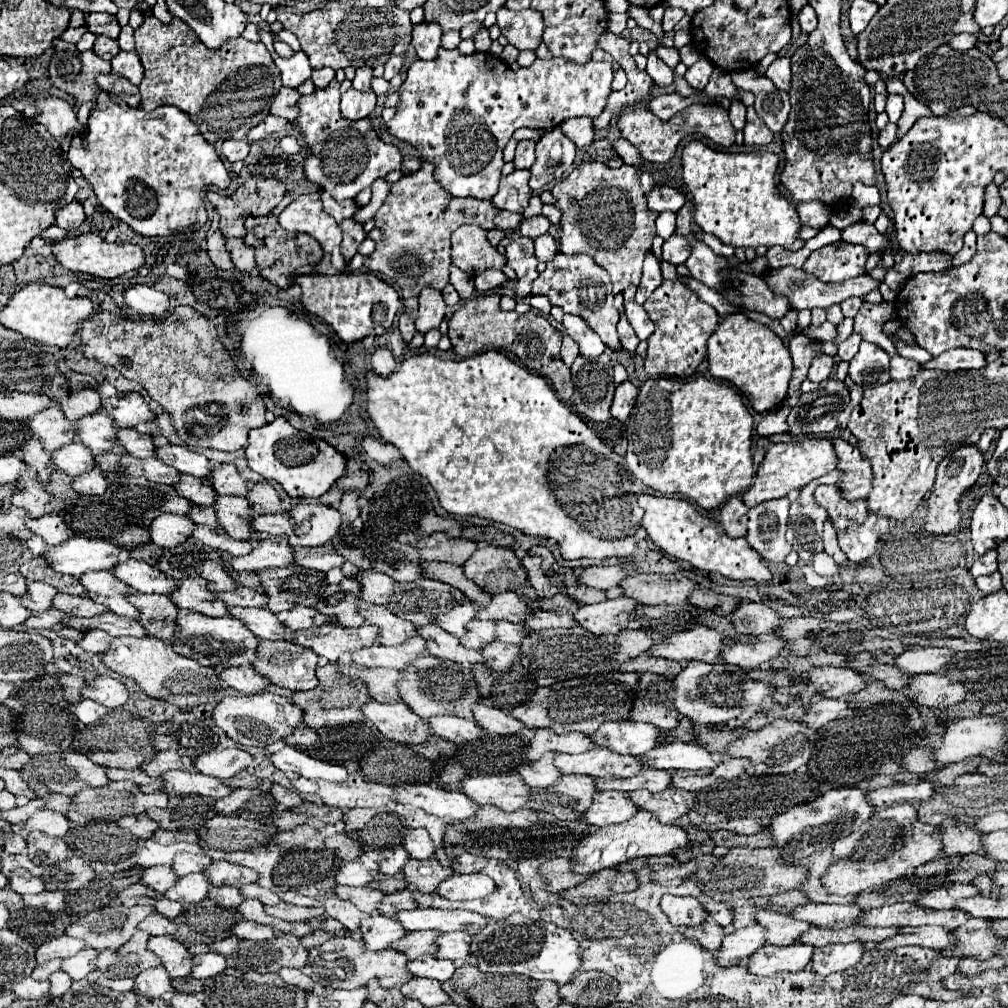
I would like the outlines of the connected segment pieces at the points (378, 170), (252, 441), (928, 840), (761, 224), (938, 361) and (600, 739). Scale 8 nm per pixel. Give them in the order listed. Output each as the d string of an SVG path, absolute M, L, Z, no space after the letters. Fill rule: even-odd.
M333 80L325 90L315 90L311 96L301 96L297 102L301 114L295 120L295 126L301 130L301 136L309 146L305 176L329 192L337 202L355 198L377 178L385 178L389 172L401 168L401 152L379 140L369 118L363 118L363 122L349 122L341 118L339 96L341 92L337 80Z
M281 416L275 418L271 424L265 424L249 432L245 456L253 472L261 474L265 480L279 482L291 498L319 498L345 472L343 454L335 452L335 448L329 446L325 440L295 430Z
M901 804L877 810L859 830L833 842L831 850L833 864L821 876L821 884L827 890L827 894L847 896L859 894L869 888L875 890L877 886L897 878L913 876L913 872L921 864L941 854L941 842L935 826L917 822L915 808L909 804Z
M689 142L683 148L683 178L695 202L695 224L729 246L785 246L799 250L805 240L799 238L801 220L793 202L785 200L775 184L779 156L771 152L717 152L701 142Z
M951 348L951 350L945 350L943 354L931 358L929 362L921 364L921 368L939 368L939 370L965 370L965 368L983 368L987 362L995 360L999 356L997 350L991 350L985 354L979 352L979 350L969 350L969 348Z
M605 722L589 736L595 746L609 748L617 754L645 754L657 744L659 730L645 722Z

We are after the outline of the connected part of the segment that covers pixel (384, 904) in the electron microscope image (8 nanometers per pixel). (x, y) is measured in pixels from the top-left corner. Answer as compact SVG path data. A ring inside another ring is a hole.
M403 890L403 892L395 892L395 894L383 896L383 900L379 902L379 906L377 906L375 912L393 918L393 914L397 914L397 910L409 910L409 908L415 908L415 906L417 904L415 904L411 892Z

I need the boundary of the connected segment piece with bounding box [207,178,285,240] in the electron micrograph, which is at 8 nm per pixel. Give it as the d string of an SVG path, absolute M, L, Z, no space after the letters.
M251 178L245 186L241 186L229 200L223 198L217 192L207 192L207 200L213 204L213 208L219 212L221 216L221 234L229 240L229 238L245 238L245 218L247 216L267 216L285 196L285 184L277 178Z

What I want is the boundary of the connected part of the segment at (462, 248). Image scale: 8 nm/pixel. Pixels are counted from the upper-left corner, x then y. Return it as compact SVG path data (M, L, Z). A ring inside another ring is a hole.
M477 224L459 226L451 234L451 260L469 276L479 276L481 272L505 266L505 256L501 256L489 242L487 232Z

